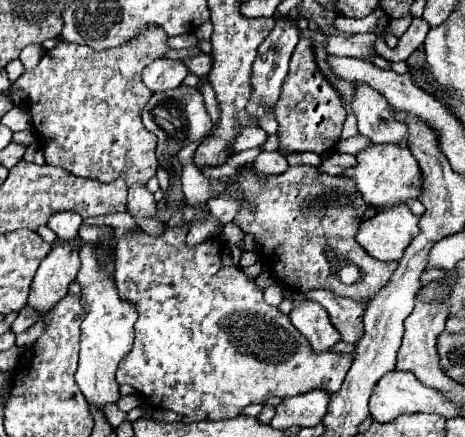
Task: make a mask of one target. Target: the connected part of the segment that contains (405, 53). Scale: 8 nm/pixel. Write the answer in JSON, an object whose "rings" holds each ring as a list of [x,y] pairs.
{"rings":[[[415,17],[409,25],[409,29],[405,31],[405,35],[399,39],[397,47],[387,47],[387,43],[383,39],[377,39],[375,41],[375,49],[377,49],[377,55],[389,59],[389,61],[407,61],[409,55],[419,47],[423,45],[425,41],[425,35],[429,31],[429,25],[425,19],[421,17]]]}

